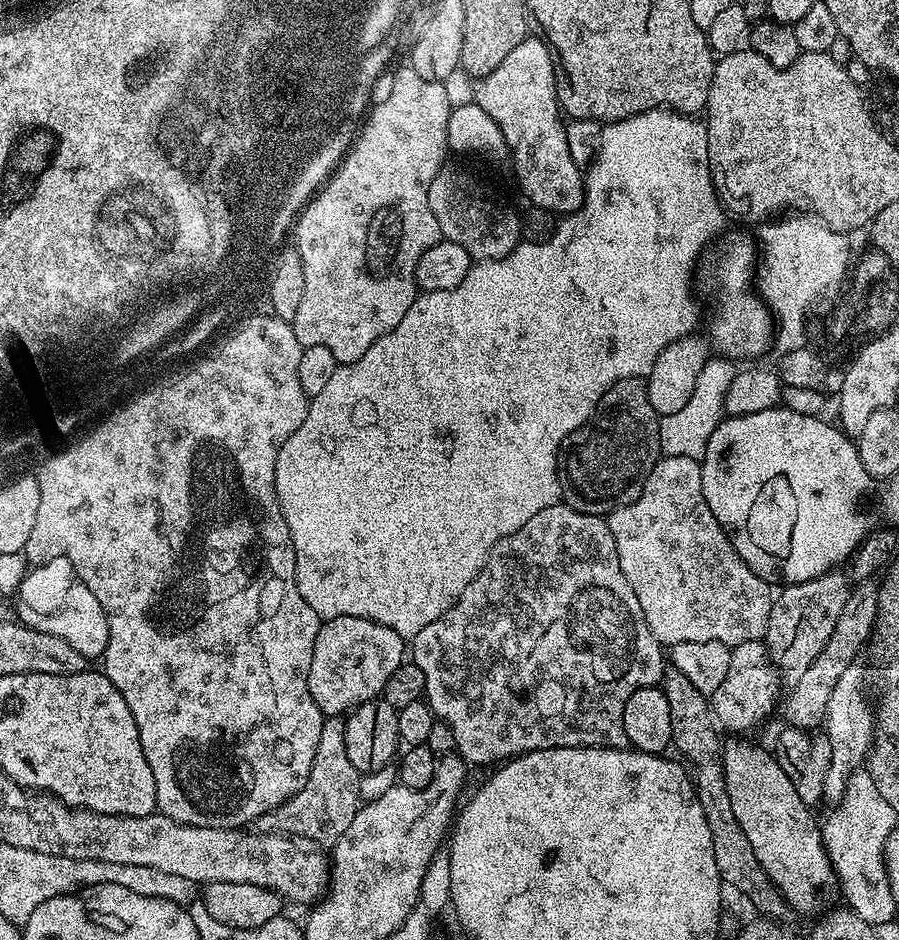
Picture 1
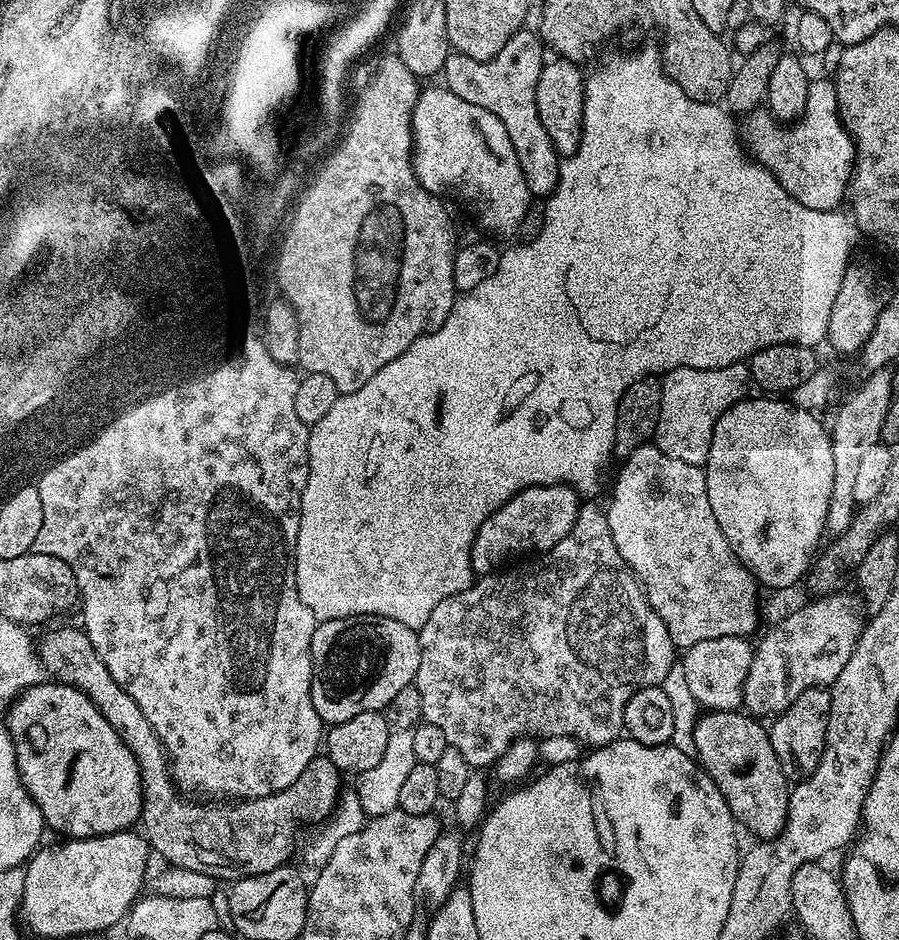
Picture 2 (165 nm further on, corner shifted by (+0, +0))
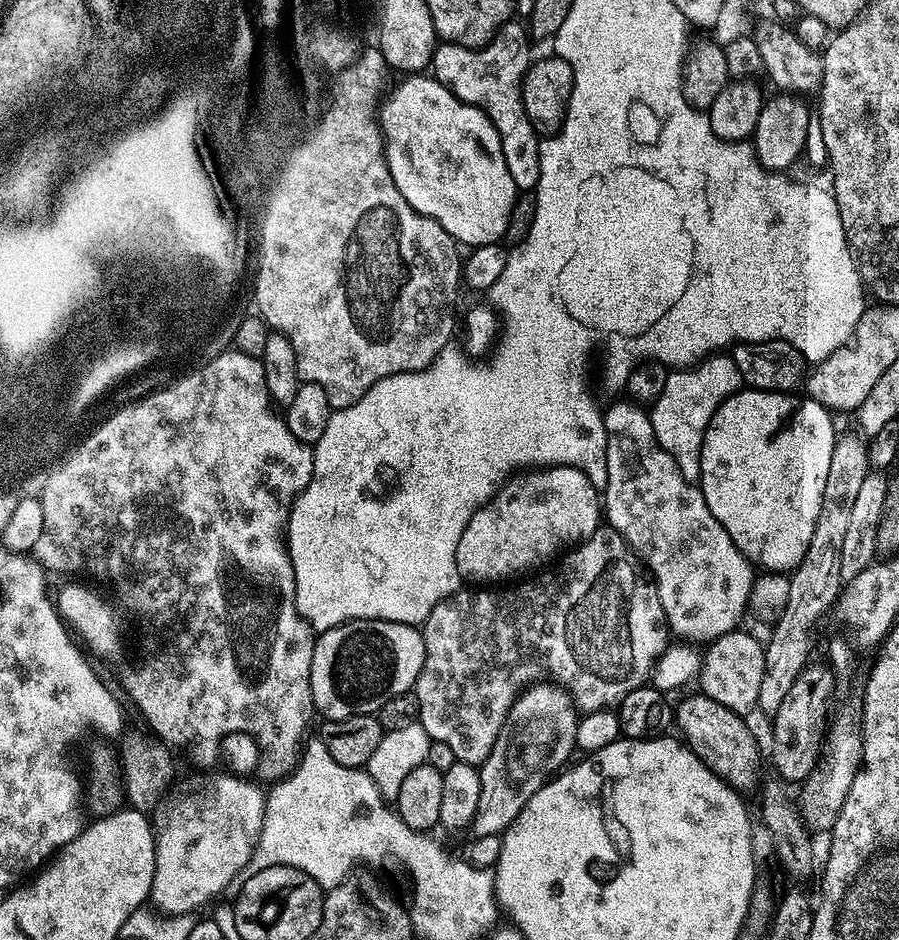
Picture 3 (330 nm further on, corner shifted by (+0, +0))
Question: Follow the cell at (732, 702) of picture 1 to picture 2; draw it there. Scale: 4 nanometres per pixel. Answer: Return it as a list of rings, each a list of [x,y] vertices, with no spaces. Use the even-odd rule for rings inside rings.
[[[837,590],[823,598],[812,598],[805,608],[797,612],[789,611],[783,620],[775,625],[773,632],[768,632],[760,640],[760,645],[755,645],[752,653],[752,667],[754,669],[748,676],[744,687],[743,707],[753,717],[767,718],[775,717],[784,712],[808,688],[819,688],[830,686],[846,670],[846,662],[850,662],[852,651],[860,641],[862,633],[862,620],[860,624],[860,612],[862,604],[855,595],[843,596],[843,591]]]

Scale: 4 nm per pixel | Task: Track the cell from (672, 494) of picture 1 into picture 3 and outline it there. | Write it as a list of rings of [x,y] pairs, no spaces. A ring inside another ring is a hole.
[[[624,398],[621,404],[603,409],[606,426],[606,486],[602,490],[602,512],[607,523],[628,543],[629,549],[650,573],[662,602],[668,627],[681,641],[713,642],[733,631],[749,607],[754,568],[734,546],[730,534],[710,514],[706,498],[693,481],[682,478],[674,458],[656,440],[651,415],[639,403]]]

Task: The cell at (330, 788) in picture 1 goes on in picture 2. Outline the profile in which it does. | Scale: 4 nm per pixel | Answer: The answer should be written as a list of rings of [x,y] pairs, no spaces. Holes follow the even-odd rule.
[[[83,627],[56,628],[53,632],[46,633],[41,640],[38,640],[38,655],[41,669],[45,673],[57,672],[60,675],[57,677],[61,681],[71,684],[79,692],[86,694],[86,698],[90,698],[90,702],[94,702],[94,706],[102,714],[102,718],[106,718],[106,722],[110,722],[110,726],[114,726],[118,738],[122,738],[122,742],[126,742],[130,754],[134,754],[134,758],[138,762],[142,790],[144,791],[139,819],[139,823],[144,824],[142,835],[148,841],[149,849],[155,855],[157,852],[169,865],[191,865],[193,863],[193,848],[194,851],[200,852],[202,859],[213,860],[214,863],[221,864],[224,868],[233,868],[234,871],[240,872],[236,874],[241,877],[266,874],[275,868],[285,867],[291,861],[288,859],[291,858],[292,851],[296,848],[296,831],[299,830],[300,824],[319,826],[336,811],[342,795],[342,787],[340,788],[342,773],[336,769],[334,762],[330,762],[327,755],[324,754],[317,754],[308,763],[306,770],[302,770],[302,774],[298,774],[298,778],[293,784],[286,786],[286,790],[275,792],[273,796],[261,796],[259,800],[233,799],[231,802],[199,804],[196,801],[199,799],[189,798],[176,787],[176,781],[172,779],[168,754],[161,746],[160,739],[154,735],[154,726],[150,726],[150,722],[146,719],[146,714],[142,714],[138,702],[134,702],[134,698],[130,698],[130,694],[126,694],[126,690],[122,690],[122,686],[118,686],[118,682],[114,682],[114,678],[110,678],[110,670],[106,670],[102,658],[98,658]]]

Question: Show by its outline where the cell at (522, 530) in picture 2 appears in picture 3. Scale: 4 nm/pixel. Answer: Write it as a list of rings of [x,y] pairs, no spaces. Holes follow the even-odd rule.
[[[563,466],[517,471],[462,530],[456,551],[458,574],[472,586],[500,586],[509,576],[527,577],[590,539],[601,524],[602,496],[586,474]]]

